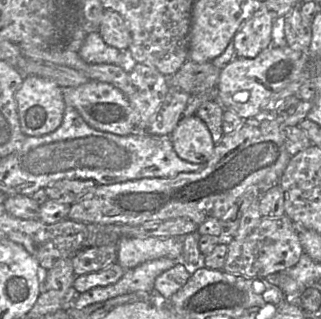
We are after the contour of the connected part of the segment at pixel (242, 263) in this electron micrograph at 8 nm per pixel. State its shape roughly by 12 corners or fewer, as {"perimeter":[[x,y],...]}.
{"perimeter":[[286,215],[262,218],[246,237],[225,240],[223,270],[266,278],[304,253]]}

